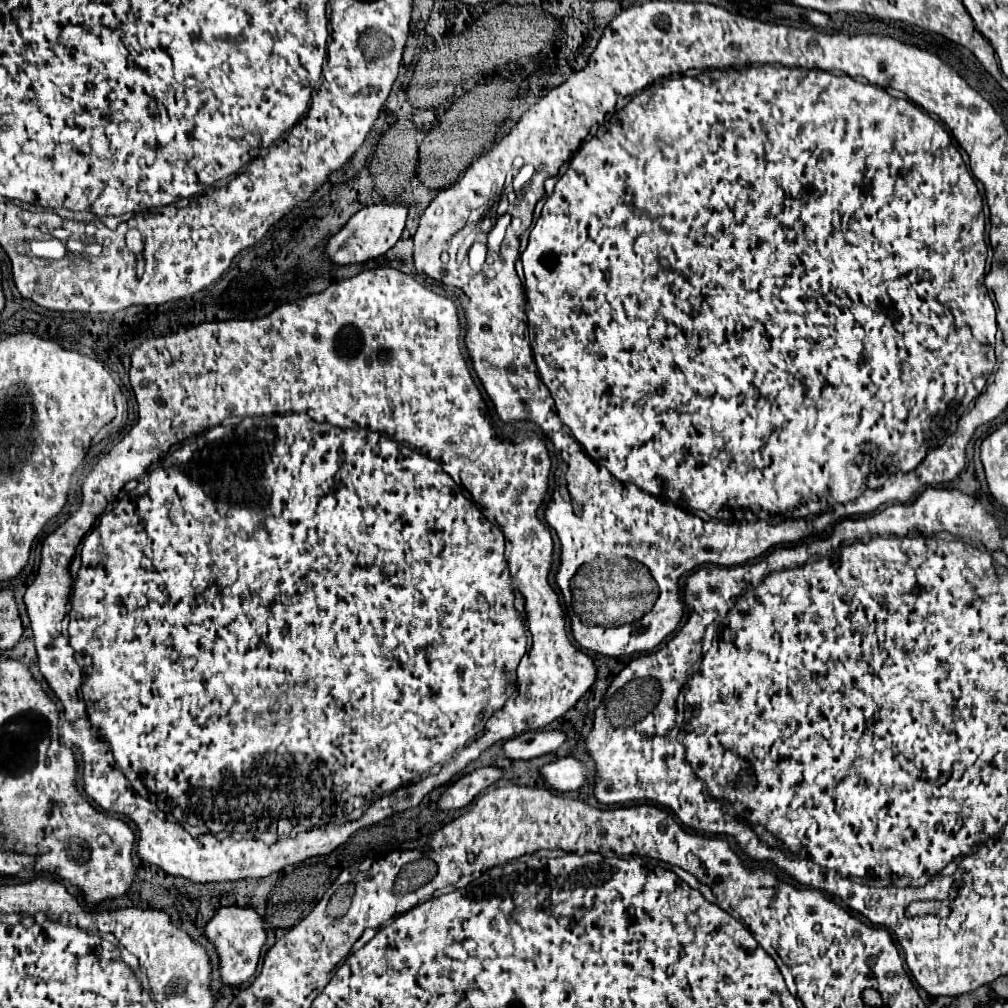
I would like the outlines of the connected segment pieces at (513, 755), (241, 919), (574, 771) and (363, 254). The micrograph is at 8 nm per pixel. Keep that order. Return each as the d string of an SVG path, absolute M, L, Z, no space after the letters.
M526 731L504 743L502 751L506 759L528 761L544 753L556 751L564 743L566 735L562 731Z
M222 907L204 927L206 939L212 941L220 959L220 981L224 985L240 985L256 973L258 955L266 943L266 931L260 915L250 907Z
M574 757L556 759L540 769L542 779L556 791L576 791L586 781L586 771L580 761Z
M376 203L360 209L336 235L332 235L324 247L324 253L334 265L350 265L350 263L366 263L368 259L376 259L384 255L394 243L400 239L406 223L408 207L402 203Z

